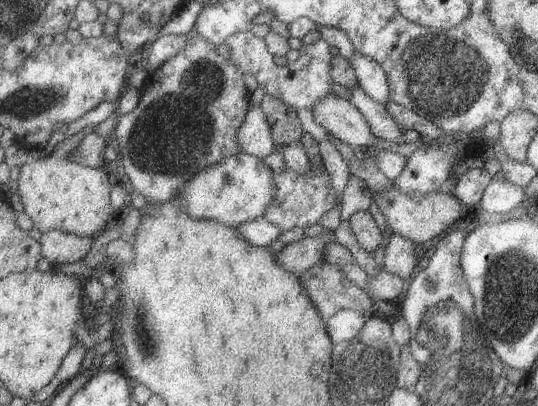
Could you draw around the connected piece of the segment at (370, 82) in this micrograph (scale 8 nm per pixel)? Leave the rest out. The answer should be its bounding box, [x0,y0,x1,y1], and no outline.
[348,50,391,105]

